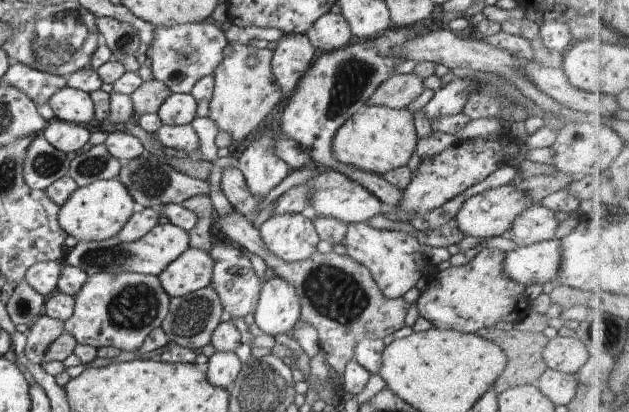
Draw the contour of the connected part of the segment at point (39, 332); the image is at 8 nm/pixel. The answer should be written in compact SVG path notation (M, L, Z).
M43 312L34 325L26 331L25 355L32 364L42 364L48 345L62 334L65 326L61 320L53 319Z

